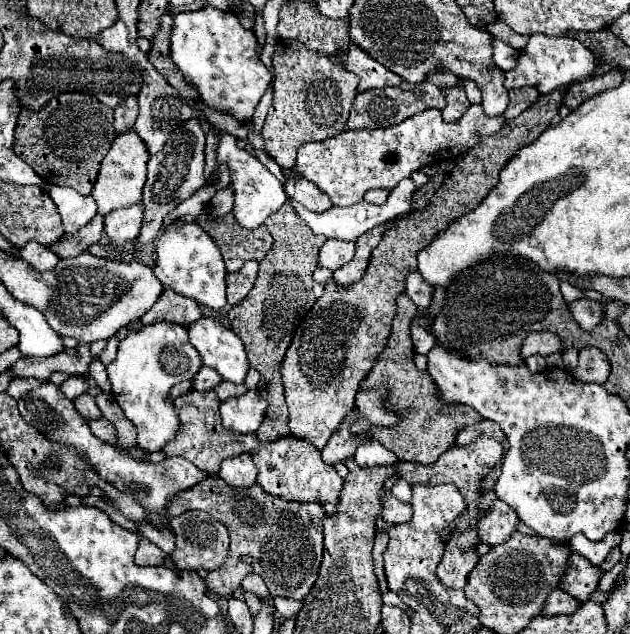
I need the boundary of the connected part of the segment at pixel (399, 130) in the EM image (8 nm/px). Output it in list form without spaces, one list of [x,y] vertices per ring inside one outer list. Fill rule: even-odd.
[[[481,104],[469,106],[465,116],[457,124],[445,124],[441,120],[441,110],[429,108],[425,112],[419,112],[413,116],[413,120],[405,120],[405,124],[397,124],[391,128],[377,128],[377,130],[343,130],[339,136],[333,136],[323,142],[309,142],[297,152],[297,168],[301,170],[303,178],[313,182],[317,188],[321,188],[335,206],[351,206],[363,200],[365,192],[371,188],[395,188],[403,178],[409,178],[411,172],[419,170],[421,166],[433,166],[445,160],[455,160],[459,154],[465,154],[469,148],[473,148],[481,138],[495,134],[505,124],[505,118],[489,118],[485,116]]]

